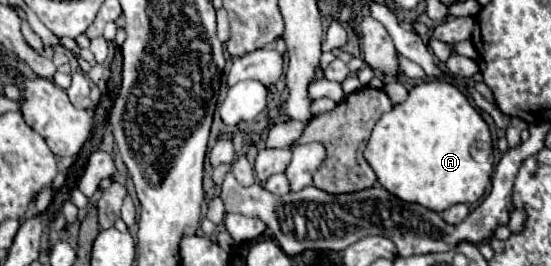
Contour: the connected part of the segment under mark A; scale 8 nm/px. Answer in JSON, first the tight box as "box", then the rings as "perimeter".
{"box":[365,79,493,213],"perimeter":[[[437,79],[413,87],[405,103],[385,113],[365,147],[367,163],[389,193],[435,213],[457,203],[473,205],[483,197],[493,171],[491,153],[491,133],[483,117],[451,83]]]}

